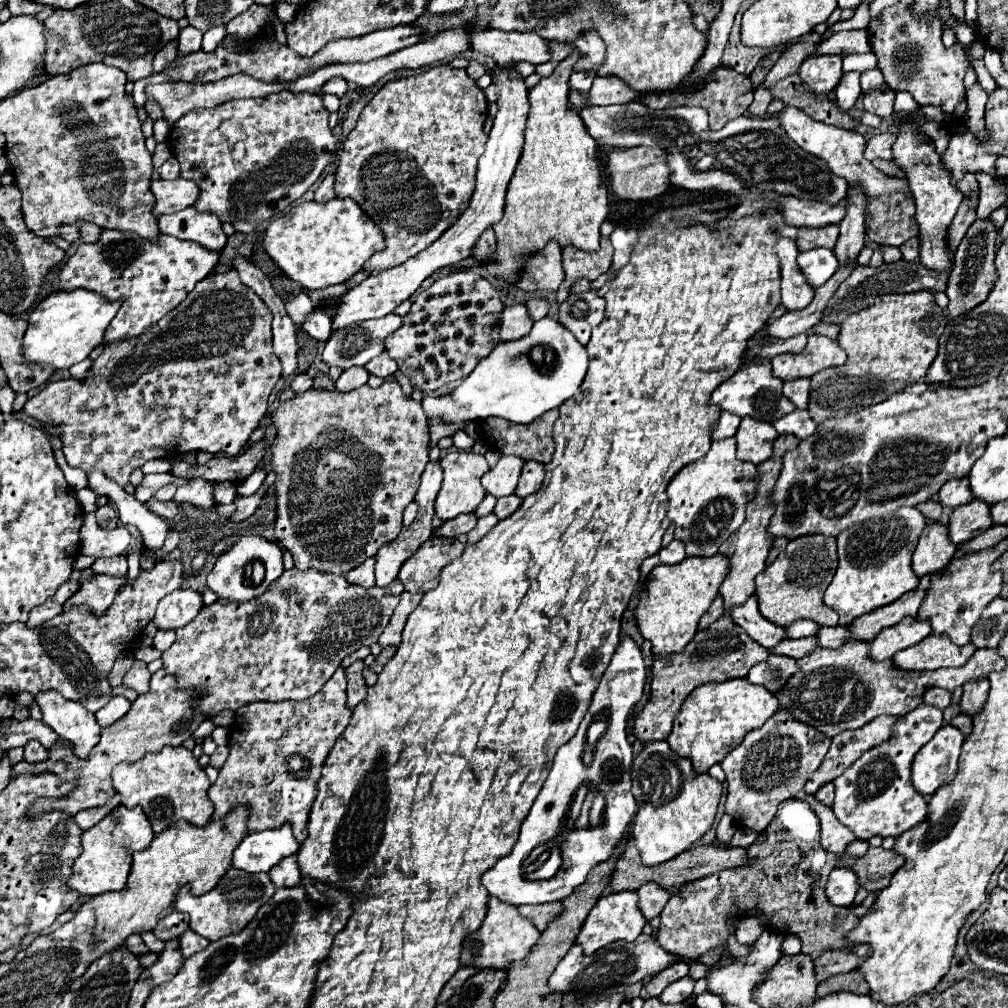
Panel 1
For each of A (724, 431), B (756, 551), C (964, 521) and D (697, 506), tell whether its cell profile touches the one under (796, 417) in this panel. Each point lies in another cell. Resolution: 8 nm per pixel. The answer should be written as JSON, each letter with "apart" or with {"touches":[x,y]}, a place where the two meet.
{"A":"apart","B":{"touches":[791,435]},"C":"apart","D":"apart"}

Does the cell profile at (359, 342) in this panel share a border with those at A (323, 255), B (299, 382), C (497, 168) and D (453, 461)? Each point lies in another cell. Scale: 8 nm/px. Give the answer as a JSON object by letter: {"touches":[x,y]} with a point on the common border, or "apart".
{"A":"apart","B":"apart","C":{"touches":[362,321]},"D":"apart"}

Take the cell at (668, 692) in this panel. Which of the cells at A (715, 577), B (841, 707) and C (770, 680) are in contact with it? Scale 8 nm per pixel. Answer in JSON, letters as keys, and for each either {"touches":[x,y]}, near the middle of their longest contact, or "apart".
{"A":{"touches":[681,650]},"B":"apart","C":{"touches":[757,663]}}

